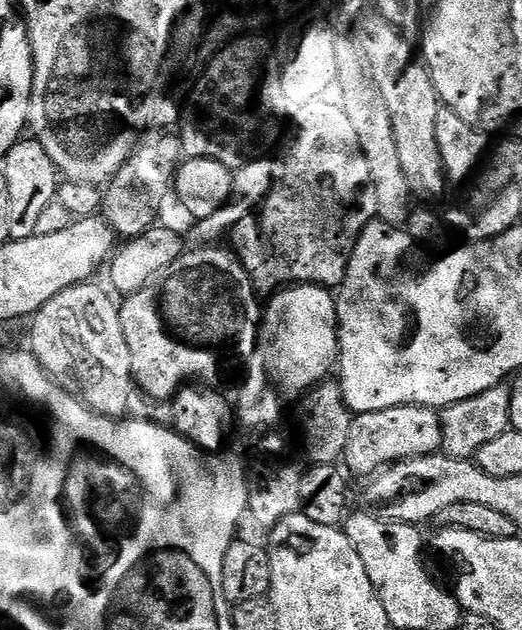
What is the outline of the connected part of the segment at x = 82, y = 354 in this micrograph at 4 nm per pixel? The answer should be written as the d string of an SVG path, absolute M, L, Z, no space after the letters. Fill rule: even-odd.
M87 281L64 289L56 297L52 297L52 301L48 301L32 317L31 323L34 324L30 327L28 347L51 379L67 393L75 395L97 415L122 417L131 410L136 384L132 377L132 363L128 357L128 341L124 341L124 329L120 326L119 304L110 300L111 292L103 287L97 287L94 281Z

